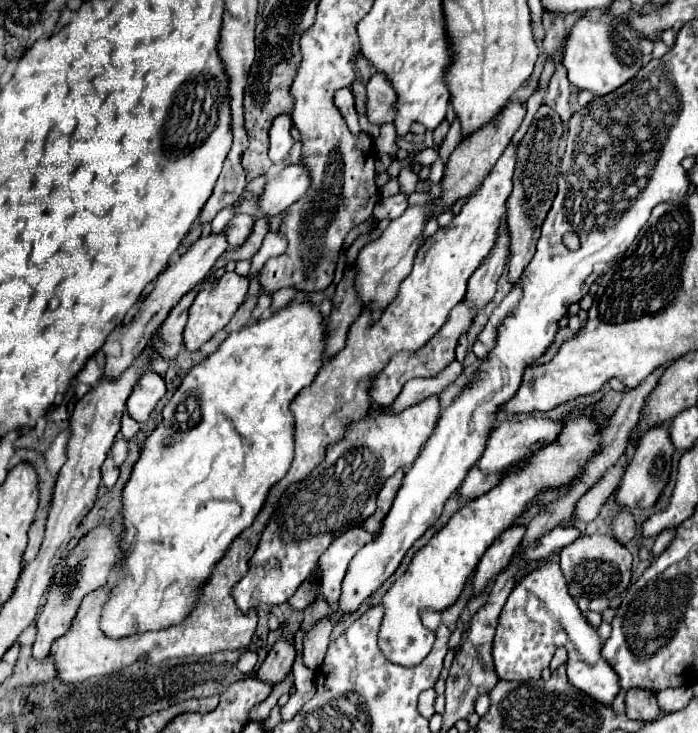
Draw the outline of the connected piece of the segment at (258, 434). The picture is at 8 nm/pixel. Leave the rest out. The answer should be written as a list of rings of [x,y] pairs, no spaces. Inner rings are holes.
[[[292,300],[286,308],[274,312],[270,318],[266,320],[258,320],[250,326],[240,328],[238,332],[232,332],[222,344],[220,348],[210,354],[208,358],[204,358],[200,364],[196,364],[186,378],[182,380],[180,388],[174,392],[172,400],[168,402],[168,406],[164,408],[164,418],[160,422],[160,426],[152,432],[152,436],[148,436],[142,454],[138,458],[138,462],[134,464],[132,476],[124,488],[124,496],[122,496],[122,512],[124,512],[124,562],[122,568],[128,570],[130,574],[124,574],[124,578],[112,588],[108,602],[104,604],[102,610],[102,618],[100,618],[100,628],[106,636],[110,638],[122,638],[122,636],[130,636],[136,632],[146,632],[146,630],[160,630],[172,624],[178,624],[178,620],[182,620],[184,616],[188,616],[188,612],[194,606],[196,600],[196,590],[202,584],[204,578],[210,576],[214,564],[220,560],[220,556],[224,556],[224,552],[228,550],[228,546],[232,544],[232,540],[252,524],[252,520],[256,518],[256,514],[260,512],[264,498],[268,494],[268,490],[288,472],[290,464],[292,464],[292,456],[294,456],[294,440],[292,440],[292,420],[290,420],[290,402],[296,398],[296,394],[310,386],[312,380],[316,378],[318,370],[322,368],[322,356],[326,352],[326,326],[324,326],[324,316],[318,308],[312,306],[312,302],[308,300]]]

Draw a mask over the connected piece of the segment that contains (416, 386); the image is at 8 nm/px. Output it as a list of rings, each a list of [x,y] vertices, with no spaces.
[[[456,360],[456,362],[452,362],[452,366],[448,366],[446,370],[442,370],[438,376],[434,376],[430,380],[410,380],[404,386],[404,390],[400,392],[398,400],[388,406],[388,414],[402,412],[404,408],[420,402],[422,398],[440,394],[448,384],[452,384],[460,376],[460,372],[462,372],[462,364]]]

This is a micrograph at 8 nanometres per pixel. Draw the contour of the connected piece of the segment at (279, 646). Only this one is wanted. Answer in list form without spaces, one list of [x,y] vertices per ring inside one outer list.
[[[280,636],[280,640],[270,648],[266,660],[258,668],[258,676],[262,680],[268,680],[270,684],[278,684],[284,680],[286,672],[290,670],[294,662],[296,650],[294,650],[294,640],[288,640],[286,636]]]

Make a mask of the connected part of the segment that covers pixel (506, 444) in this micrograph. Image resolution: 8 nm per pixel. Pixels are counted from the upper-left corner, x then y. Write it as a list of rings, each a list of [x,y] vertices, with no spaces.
[[[526,418],[526,420],[504,420],[500,422],[486,440],[486,448],[480,456],[480,460],[476,462],[476,466],[484,472],[484,474],[494,474],[500,470],[510,468],[512,464],[516,464],[518,460],[526,458],[528,454],[532,454],[534,450],[542,448],[544,444],[552,442],[562,430],[562,422],[560,420],[546,420],[546,418]]]

